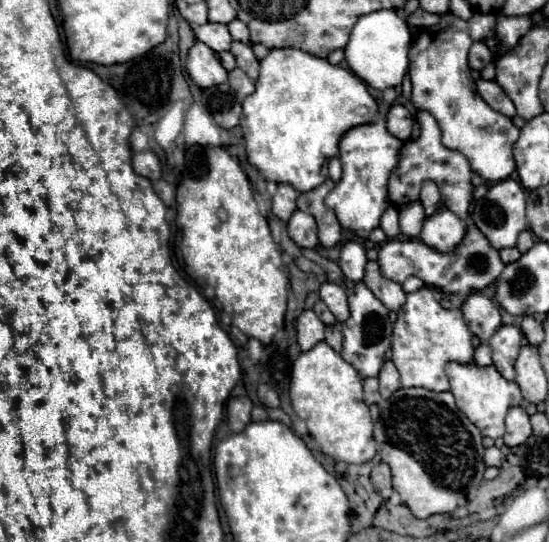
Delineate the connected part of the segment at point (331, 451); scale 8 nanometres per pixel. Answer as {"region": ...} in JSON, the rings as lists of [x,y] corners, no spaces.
{"region":[[[325,341],[317,343],[317,347],[309,351],[303,351],[295,359],[289,397],[295,415],[305,421],[309,433],[321,445],[325,455],[353,465],[373,459],[377,453],[377,441],[373,439],[373,419],[369,415],[369,405],[363,401],[361,377]]]}

